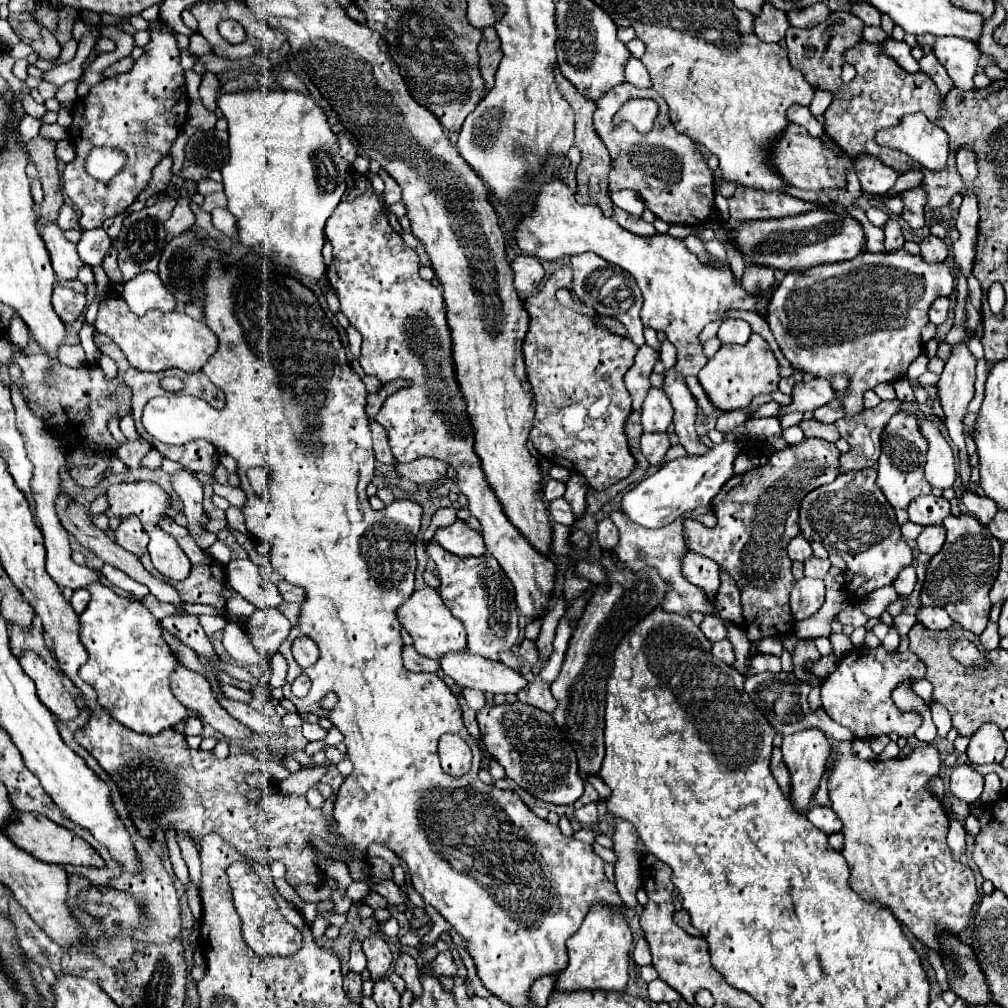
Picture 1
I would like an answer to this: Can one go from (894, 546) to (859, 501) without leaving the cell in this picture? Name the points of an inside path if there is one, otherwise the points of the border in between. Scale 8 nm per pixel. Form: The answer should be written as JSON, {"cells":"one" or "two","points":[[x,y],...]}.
{"cells":"one","points":[[894,534]]}

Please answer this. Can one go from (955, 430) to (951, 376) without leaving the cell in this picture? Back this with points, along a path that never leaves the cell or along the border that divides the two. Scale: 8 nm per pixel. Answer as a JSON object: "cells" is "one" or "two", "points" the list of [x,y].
{"cells":"one","points":[[948,403]]}

